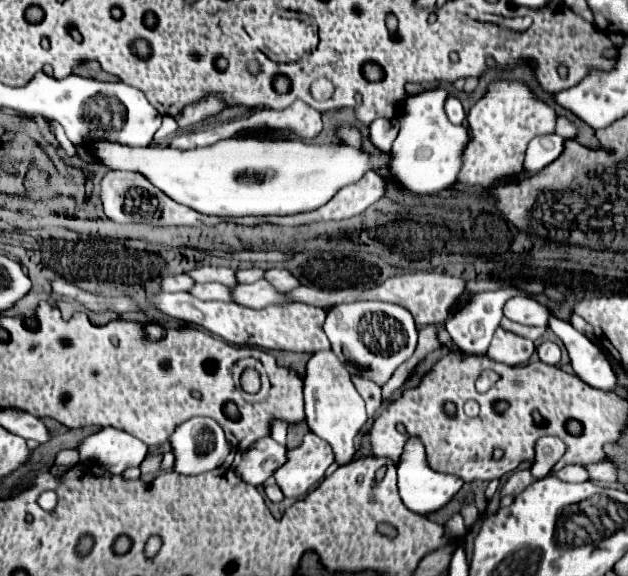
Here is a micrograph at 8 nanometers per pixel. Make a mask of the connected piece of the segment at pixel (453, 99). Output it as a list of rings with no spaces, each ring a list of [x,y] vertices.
[[[449,96],[445,100],[445,114],[453,124],[463,124],[465,122],[465,110],[463,110],[463,104],[459,102],[457,96]]]

